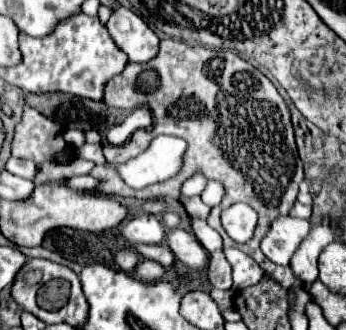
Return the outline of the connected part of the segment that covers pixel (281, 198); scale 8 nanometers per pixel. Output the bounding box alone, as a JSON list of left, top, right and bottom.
[91,39,303,289]

